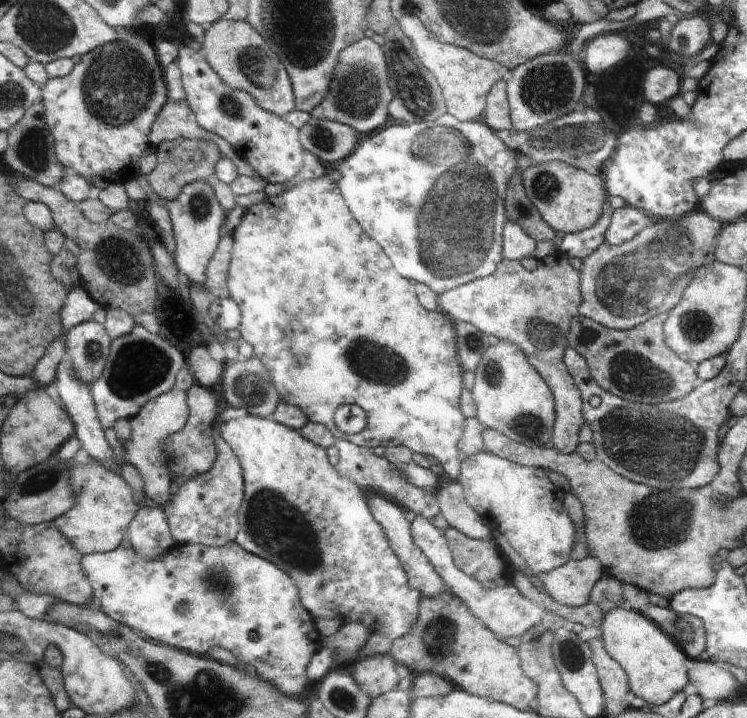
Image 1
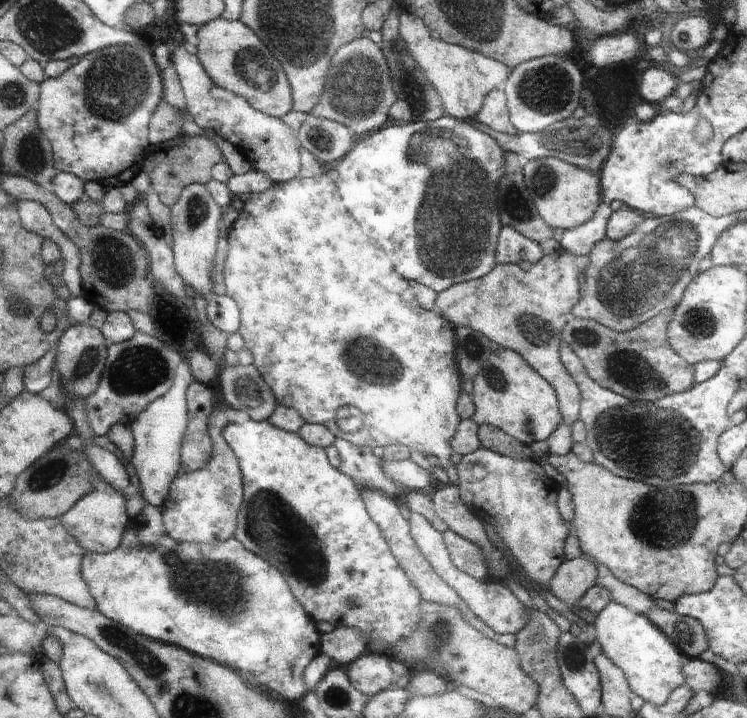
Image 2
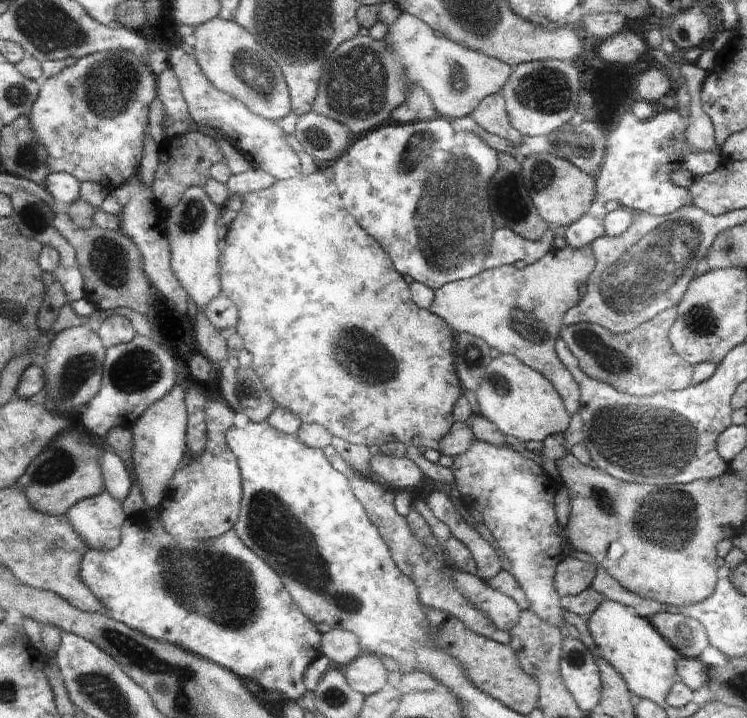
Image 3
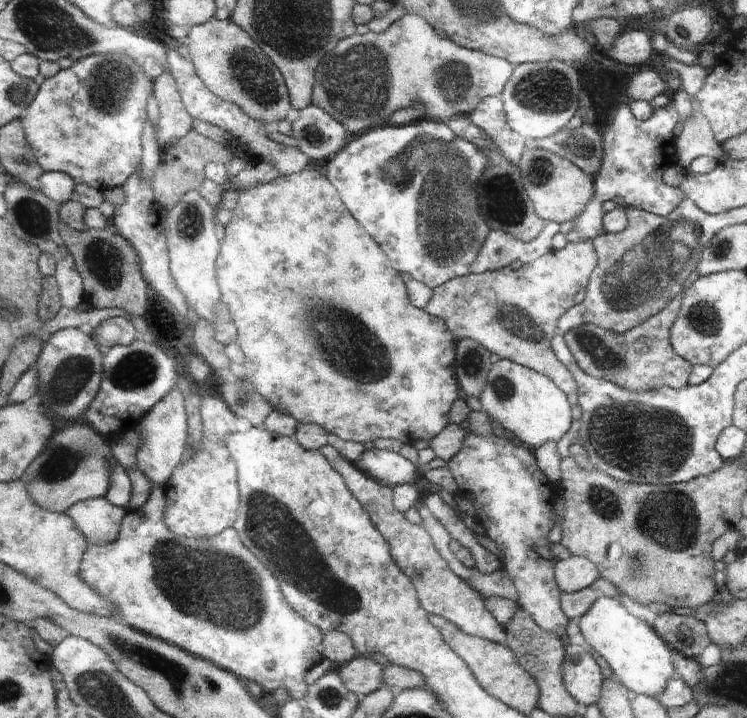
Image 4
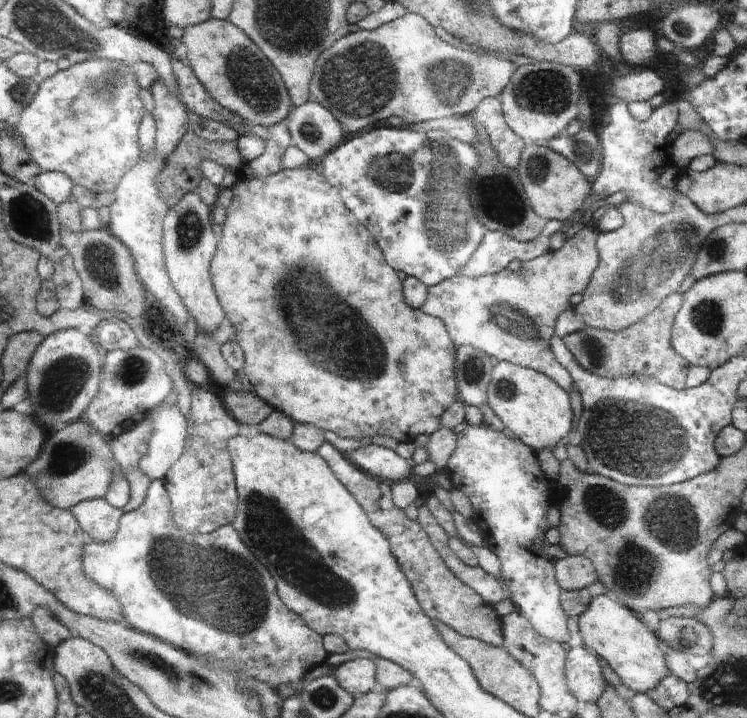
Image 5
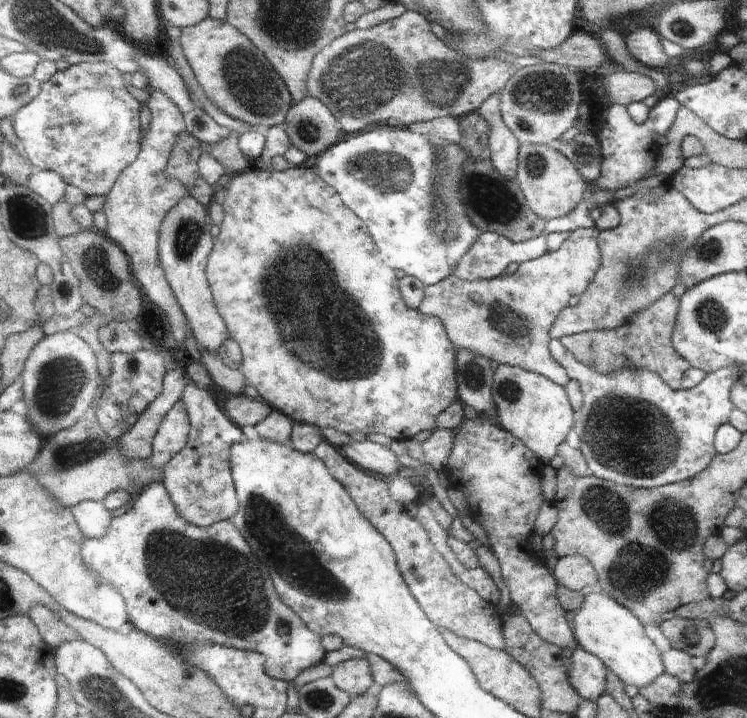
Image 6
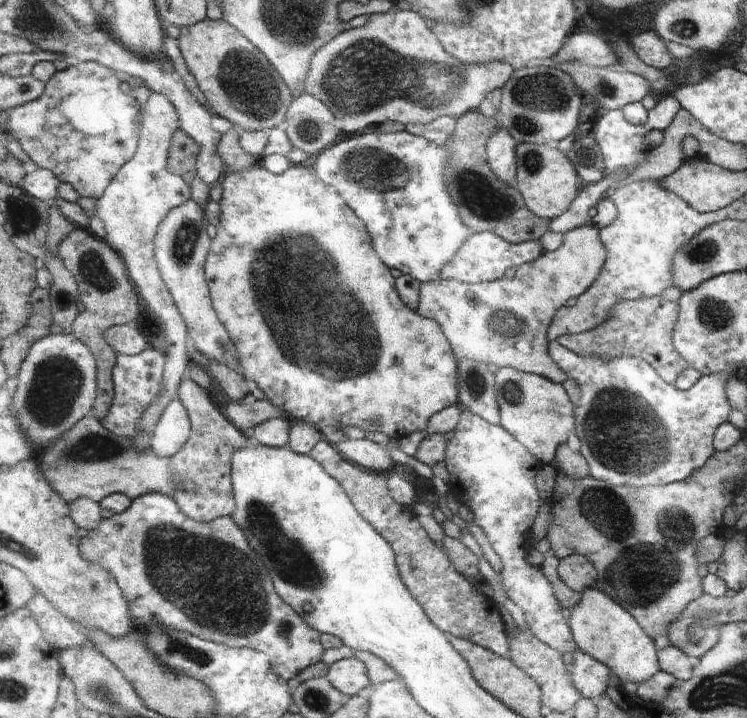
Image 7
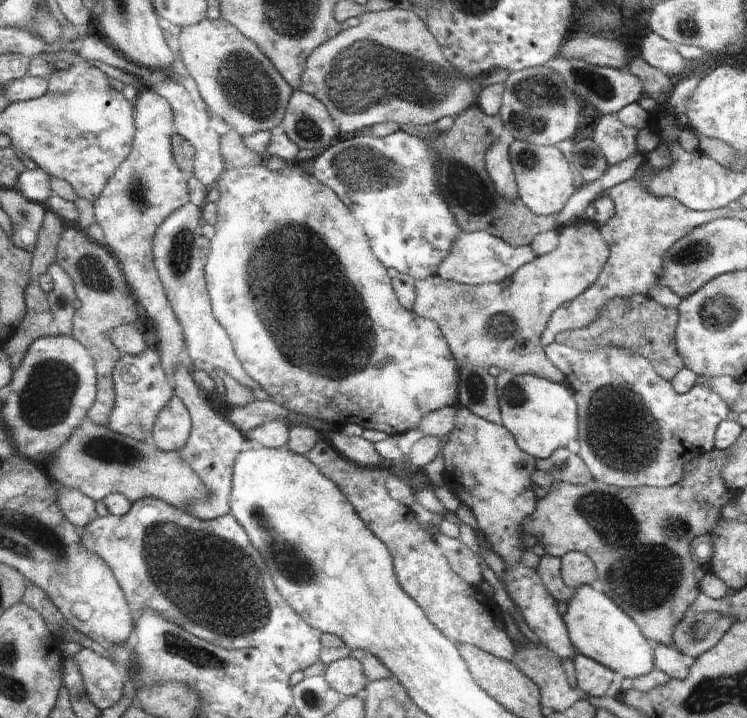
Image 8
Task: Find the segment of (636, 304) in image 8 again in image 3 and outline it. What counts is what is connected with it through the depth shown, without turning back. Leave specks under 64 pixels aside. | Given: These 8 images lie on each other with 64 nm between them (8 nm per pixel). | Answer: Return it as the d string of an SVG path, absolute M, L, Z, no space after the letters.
M677 306L668 307L660 318L652 318L626 334L613 334L594 323L572 324L564 330L564 342L579 360L580 370L595 380L606 382L620 392L653 396L666 390L688 389L694 384L694 366L685 362L670 345L668 334L676 321Z

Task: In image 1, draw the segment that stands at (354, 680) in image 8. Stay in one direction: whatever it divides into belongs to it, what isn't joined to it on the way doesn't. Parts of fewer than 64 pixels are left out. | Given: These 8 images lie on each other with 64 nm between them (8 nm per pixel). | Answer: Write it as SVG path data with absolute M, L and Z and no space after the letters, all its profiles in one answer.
M388 653L364 657L354 661L353 674L360 690L367 692L372 699L396 688L400 681L396 673L395 659Z

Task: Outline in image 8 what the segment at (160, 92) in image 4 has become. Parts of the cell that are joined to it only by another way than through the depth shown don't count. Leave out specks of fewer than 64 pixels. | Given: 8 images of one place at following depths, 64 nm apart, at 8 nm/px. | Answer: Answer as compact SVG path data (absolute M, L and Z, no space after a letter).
M150 88L142 92L136 104L140 116L136 154L128 158L128 164L120 168L120 174L116 174L116 178L104 189L103 196L95 202L96 214L97 221L106 231L106 245L121 262L130 286L138 300L142 300L140 304L144 304L158 322L164 366L168 366L167 375L173 384L173 376L182 366L182 354L187 346L184 346L183 326L179 318L174 316L171 298L155 261L155 236L167 218L188 203L189 188L186 188L186 180L172 158L172 134L175 127L172 124L172 103Z

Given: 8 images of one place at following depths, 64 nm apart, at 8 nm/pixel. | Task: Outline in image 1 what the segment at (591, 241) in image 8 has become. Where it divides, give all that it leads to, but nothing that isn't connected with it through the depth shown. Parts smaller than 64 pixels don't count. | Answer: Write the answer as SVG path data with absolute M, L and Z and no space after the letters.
M554 252L544 257L534 272L526 270L520 262L503 259L492 276L467 282L466 285L450 289L448 294L438 296L438 306L442 312L452 316L456 322L472 322L480 332L516 342L523 353L532 358L531 365L540 370L555 397L558 416L552 444L566 454L576 453L580 446L578 432L585 423L582 392L562 362L569 345L566 334L569 334L572 320L576 318L583 300L580 288L582 276L579 271L570 265L566 256Z

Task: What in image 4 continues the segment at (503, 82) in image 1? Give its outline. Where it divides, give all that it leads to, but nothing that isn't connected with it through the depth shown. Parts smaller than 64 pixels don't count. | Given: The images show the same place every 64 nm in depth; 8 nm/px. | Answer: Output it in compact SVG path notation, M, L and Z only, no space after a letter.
M499 96L481 101L469 118L494 142L495 147L506 158L506 162L512 160L519 165L522 154L530 144L527 143L525 136L517 134L508 126L503 100Z

